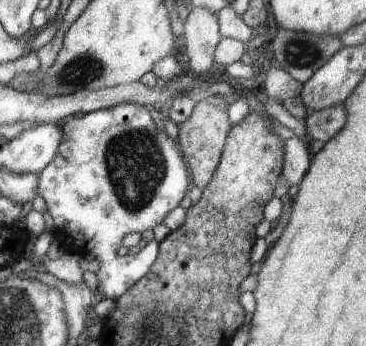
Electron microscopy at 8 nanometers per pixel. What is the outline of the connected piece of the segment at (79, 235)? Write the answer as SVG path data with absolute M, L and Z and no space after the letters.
M120 102L116 106L110 106L110 108L104 108L102 110L96 110L94 112L88 112L84 115L80 115L79 118L73 118L68 116L67 118L62 118L56 122L62 130L62 136L60 136L60 142L56 148L56 154L50 159L50 162L44 166L41 172L38 172L38 184L36 184L37 195L44 200L46 205L46 210L53 222L53 239L57 240L61 247L68 252L79 253L80 256L85 254L92 254L96 260L98 260L99 268L96 270L96 290L98 290L97 298L110 298L110 300L116 300L121 294L124 294L125 290L128 290L136 280L139 280L146 272L149 270L150 265L155 260L158 253L158 242L152 239L145 243L145 245L136 253L128 254L125 253L123 256L116 254L122 238L130 232L142 232L143 230L153 230L155 226L162 223L164 217L172 208L178 206L178 202L184 198L187 194L187 190L192 185L190 173L186 164L184 164L184 159L182 154L180 154L180 149L178 148L178 143L174 142L172 138L168 138L166 133L162 130L156 128L154 120L150 117L148 113L149 109L147 106L139 105L132 102Z

